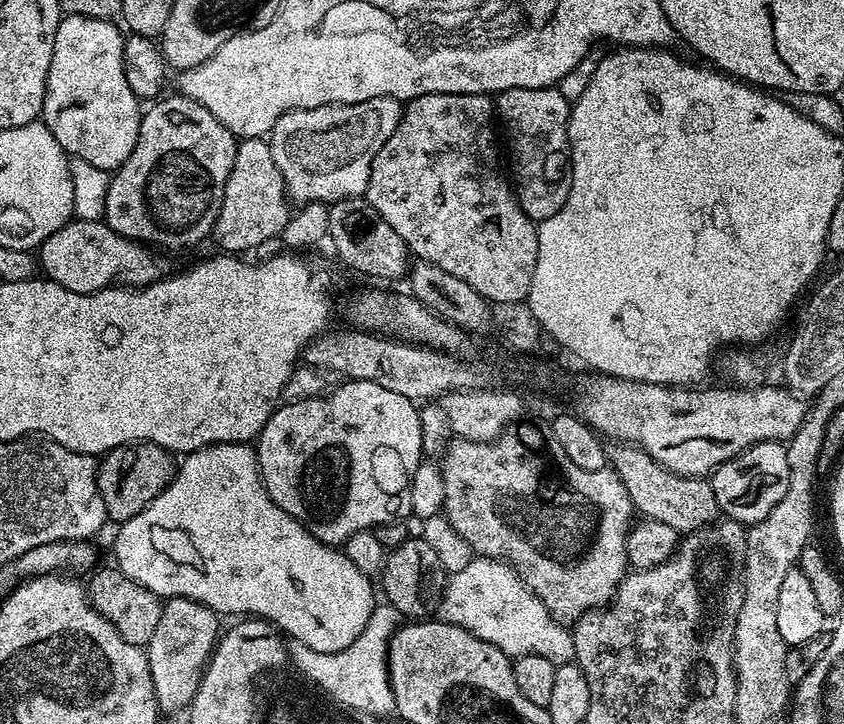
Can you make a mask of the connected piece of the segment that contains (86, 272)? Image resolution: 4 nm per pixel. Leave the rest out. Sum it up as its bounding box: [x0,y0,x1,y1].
[38,218,166,294]

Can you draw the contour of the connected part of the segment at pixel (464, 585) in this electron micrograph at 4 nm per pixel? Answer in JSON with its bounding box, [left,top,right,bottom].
[438,558,576,666]

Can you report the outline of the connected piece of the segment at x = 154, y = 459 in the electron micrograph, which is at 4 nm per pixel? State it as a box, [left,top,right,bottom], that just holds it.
[96,440,177,525]

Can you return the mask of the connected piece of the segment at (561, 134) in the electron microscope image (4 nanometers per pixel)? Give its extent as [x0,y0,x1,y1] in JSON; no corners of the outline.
[494,86,572,222]

